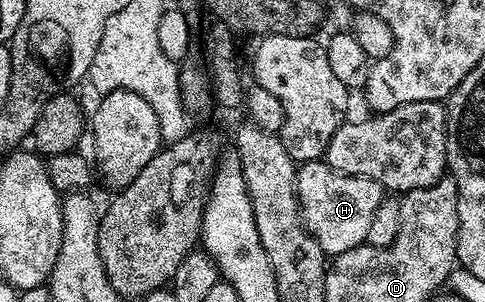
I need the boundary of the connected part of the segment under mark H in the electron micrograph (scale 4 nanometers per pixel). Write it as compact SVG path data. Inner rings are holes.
M323 159L305 160L296 173L296 197L300 200L300 213L308 232L316 239L318 246L322 246L325 254L335 258L367 241L370 222L374 222L374 210L378 210L380 203L385 200L386 190L365 176L343 176L324 163Z

